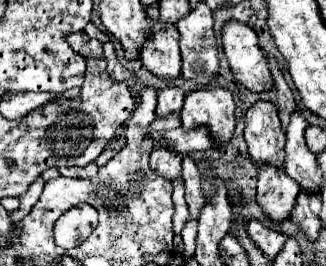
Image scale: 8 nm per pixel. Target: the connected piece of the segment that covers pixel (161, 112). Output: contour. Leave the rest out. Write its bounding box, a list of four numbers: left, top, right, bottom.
[155,88,185,118]

